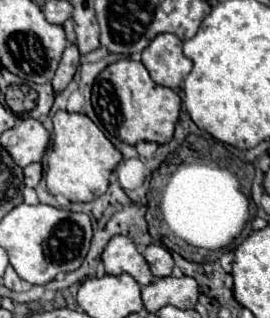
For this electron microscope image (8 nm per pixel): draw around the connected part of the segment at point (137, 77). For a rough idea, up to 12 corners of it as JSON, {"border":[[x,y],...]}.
{"border":[[119,59],[93,83],[103,129],[129,145],[167,143],[179,95]]}

